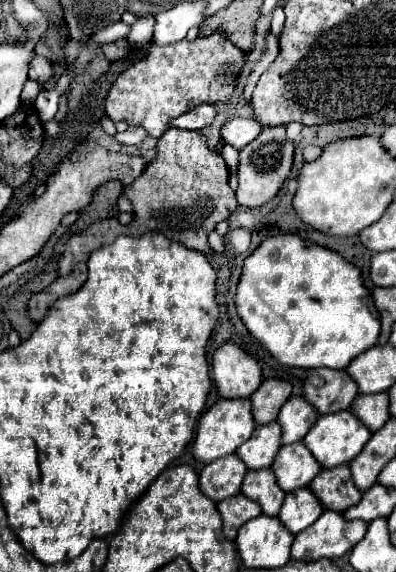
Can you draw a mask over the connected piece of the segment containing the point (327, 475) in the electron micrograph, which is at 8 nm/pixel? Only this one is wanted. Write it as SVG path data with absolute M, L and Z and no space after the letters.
M341 465L337 469L323 469L313 481L311 489L325 509L345 511L361 501L361 491L353 485L353 477L349 473L349 465Z

